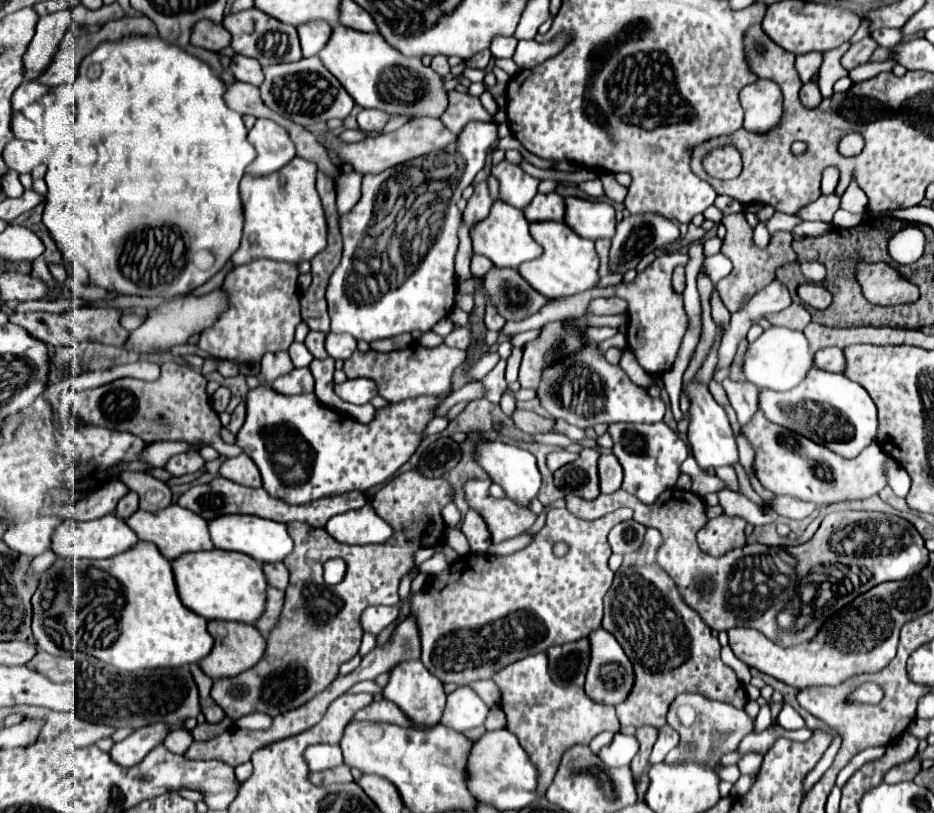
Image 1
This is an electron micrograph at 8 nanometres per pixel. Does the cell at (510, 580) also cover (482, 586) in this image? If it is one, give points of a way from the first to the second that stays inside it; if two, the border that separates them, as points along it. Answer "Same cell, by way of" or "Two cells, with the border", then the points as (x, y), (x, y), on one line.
Same cell, by way of (498, 573)

